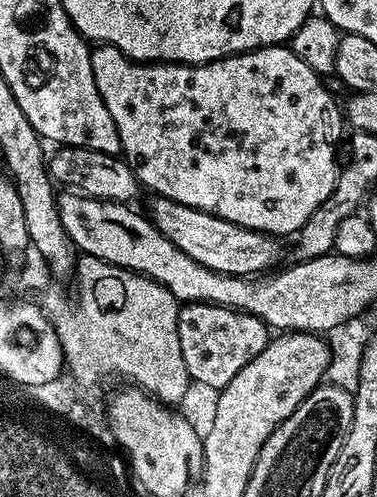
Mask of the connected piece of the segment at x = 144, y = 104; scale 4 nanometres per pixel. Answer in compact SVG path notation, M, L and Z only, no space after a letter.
M101 44L91 53L91 72L95 76L95 88L99 88L99 96L103 96L103 104L107 104L107 112L111 112L111 120L115 120L117 125L124 161L133 169L138 183L142 187L150 186L154 195L199 208L252 230L262 230L264 234L293 236L303 228L308 217L327 200L335 188L339 169L337 145L342 137L341 124L343 126L342 107L339 104L337 107L332 92L321 83L324 82L322 75L303 64L303 60L299 60L299 56L295 56L292 49L284 45L265 46L261 50L249 50L245 54L233 54L230 58L204 62L201 66L183 66L179 62L135 62L119 48Z

